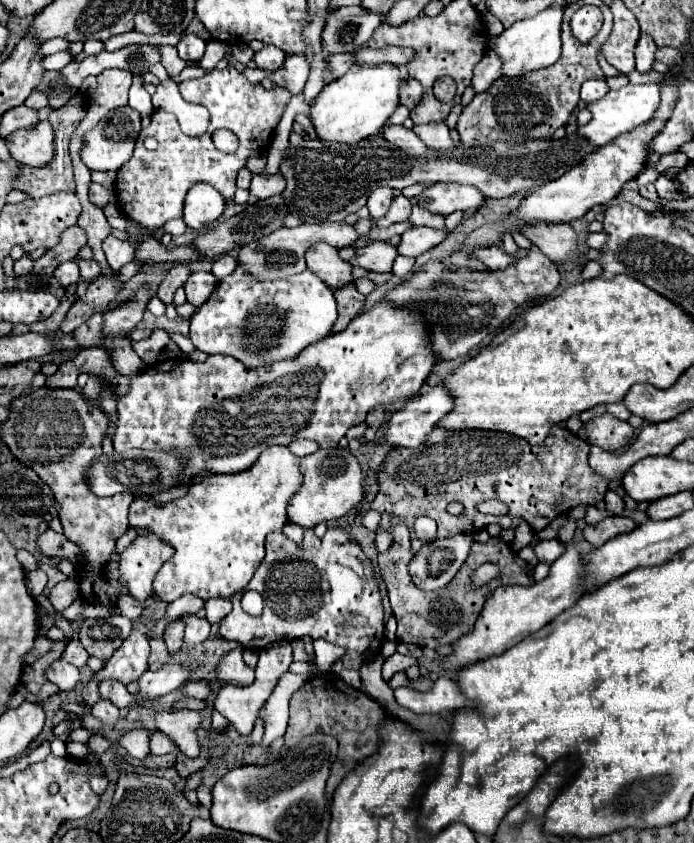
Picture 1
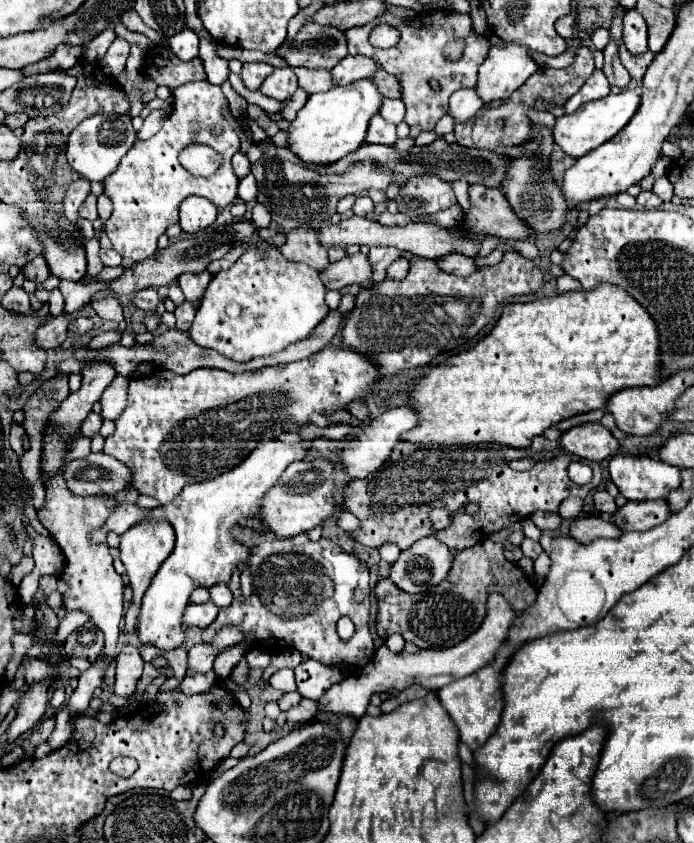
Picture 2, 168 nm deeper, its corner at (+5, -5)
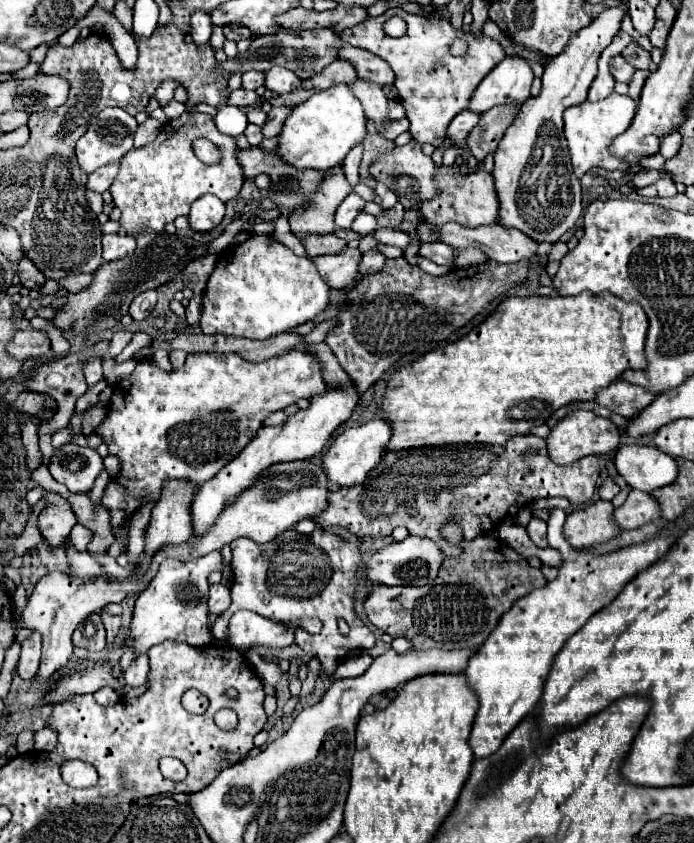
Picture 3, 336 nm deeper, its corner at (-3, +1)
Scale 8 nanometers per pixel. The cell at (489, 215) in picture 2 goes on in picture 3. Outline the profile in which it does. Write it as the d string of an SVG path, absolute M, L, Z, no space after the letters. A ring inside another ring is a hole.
M438 167L434 179L438 185L438 195L434 199L426 199L418 205L426 223L446 225L448 221L456 221L464 227L480 227L480 225L496 223L498 199L496 199L496 191L494 191L494 179L490 173L486 173L482 169L482 171L462 175L454 167Z

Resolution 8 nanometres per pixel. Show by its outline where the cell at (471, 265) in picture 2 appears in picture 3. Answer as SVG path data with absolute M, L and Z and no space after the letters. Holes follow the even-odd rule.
M422 243L420 245L420 255L438 263L438 265L454 263L454 249L448 247L446 243Z

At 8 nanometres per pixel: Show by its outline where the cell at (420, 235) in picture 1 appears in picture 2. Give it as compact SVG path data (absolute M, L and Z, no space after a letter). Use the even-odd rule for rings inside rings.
M372 247L368 253L368 259L372 261L372 269L374 269L374 281L382 281L386 269L398 259L402 257L402 251L398 251L396 247Z

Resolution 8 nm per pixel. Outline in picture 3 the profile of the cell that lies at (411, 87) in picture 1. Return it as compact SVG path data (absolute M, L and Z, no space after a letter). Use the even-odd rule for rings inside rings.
M342 43L342 47L338 49L338 59L348 59L354 65L360 79L372 79L380 85L394 83L394 75L388 63L384 63L378 55L370 51L352 47L350 43Z

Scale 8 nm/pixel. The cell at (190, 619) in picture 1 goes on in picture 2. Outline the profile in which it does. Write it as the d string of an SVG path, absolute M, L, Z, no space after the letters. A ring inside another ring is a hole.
M212 601L204 605L188 605L184 611L184 627L198 627L206 629L218 615L218 609Z

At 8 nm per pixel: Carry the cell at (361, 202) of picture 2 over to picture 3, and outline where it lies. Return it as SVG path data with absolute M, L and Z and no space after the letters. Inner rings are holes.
M350 193L342 203L340 207L336 209L336 215L334 215L334 223L336 227L342 227L342 229L348 229L352 225L352 221L362 213L362 207L364 207L364 199L356 193Z

